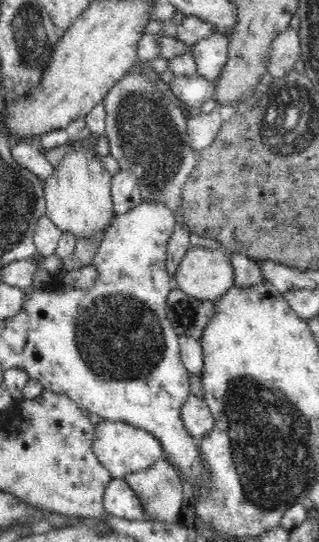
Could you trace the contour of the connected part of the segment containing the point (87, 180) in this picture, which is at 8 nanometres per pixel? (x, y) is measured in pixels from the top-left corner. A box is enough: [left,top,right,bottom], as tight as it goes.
[44,141,117,238]

